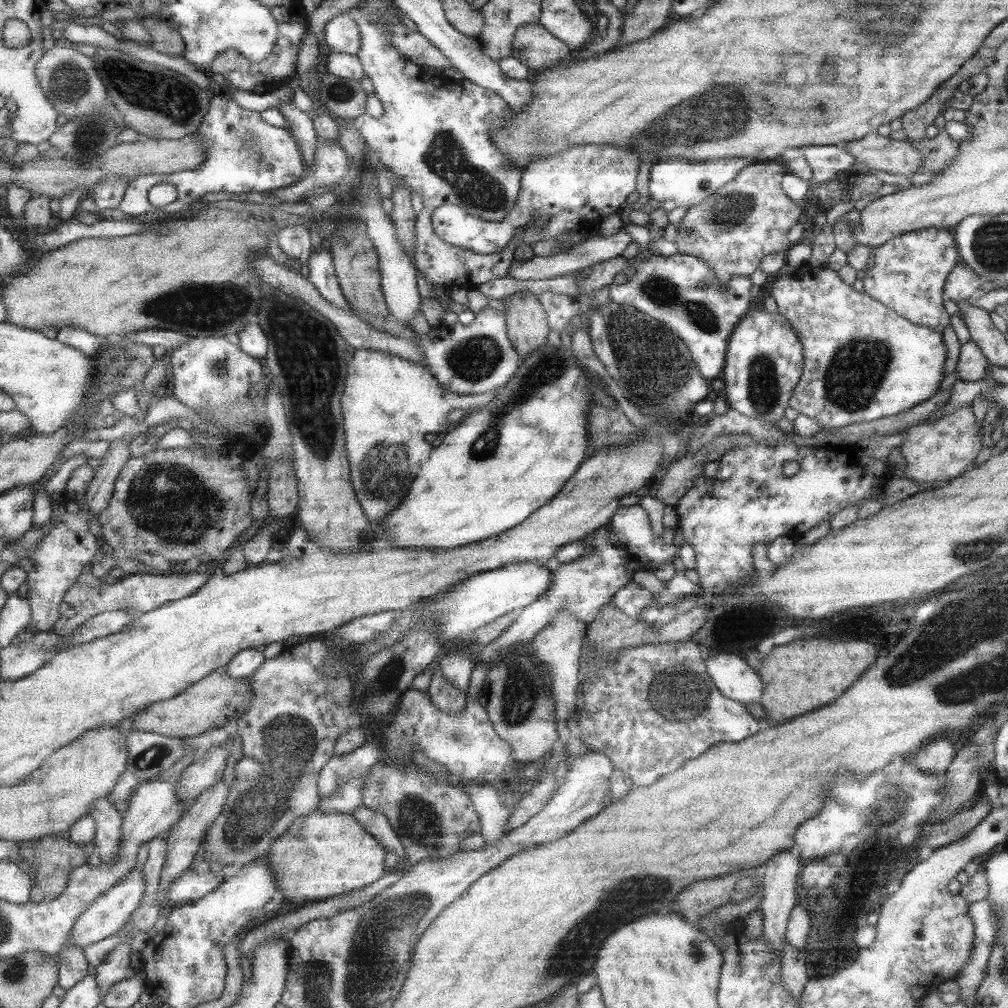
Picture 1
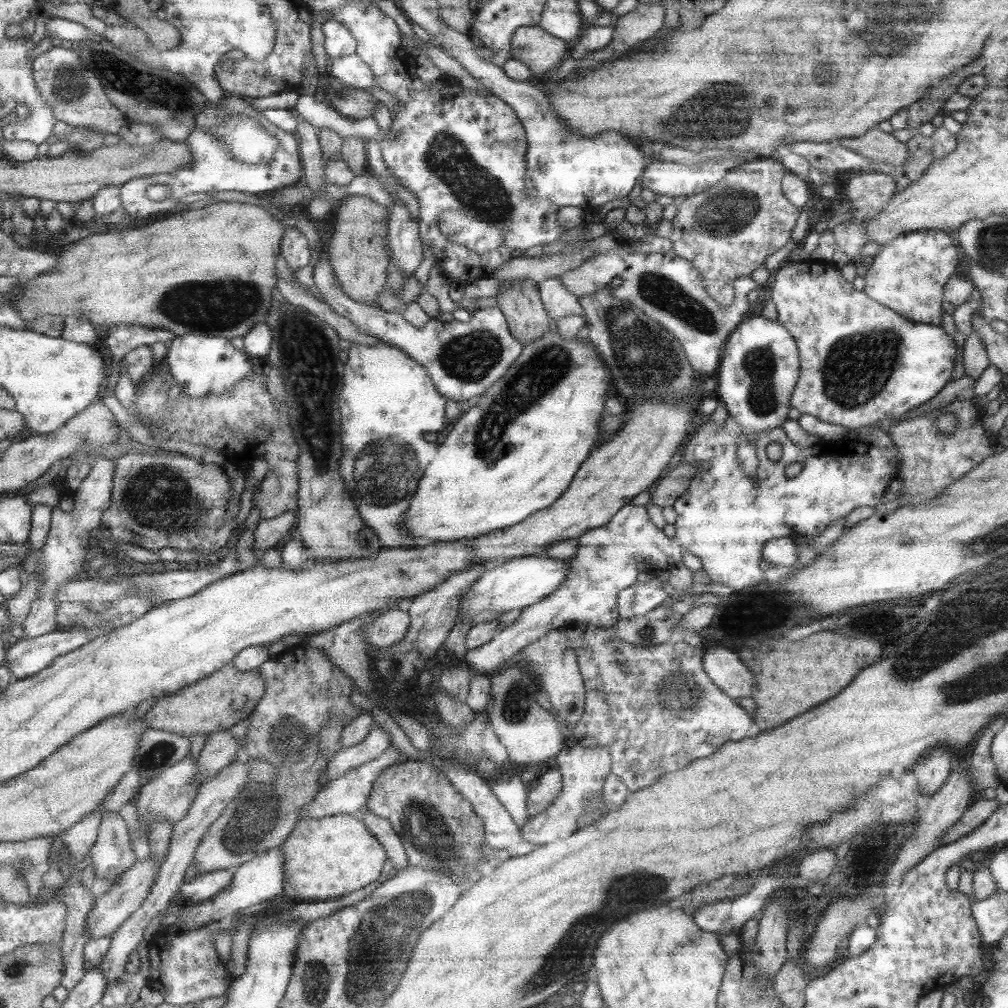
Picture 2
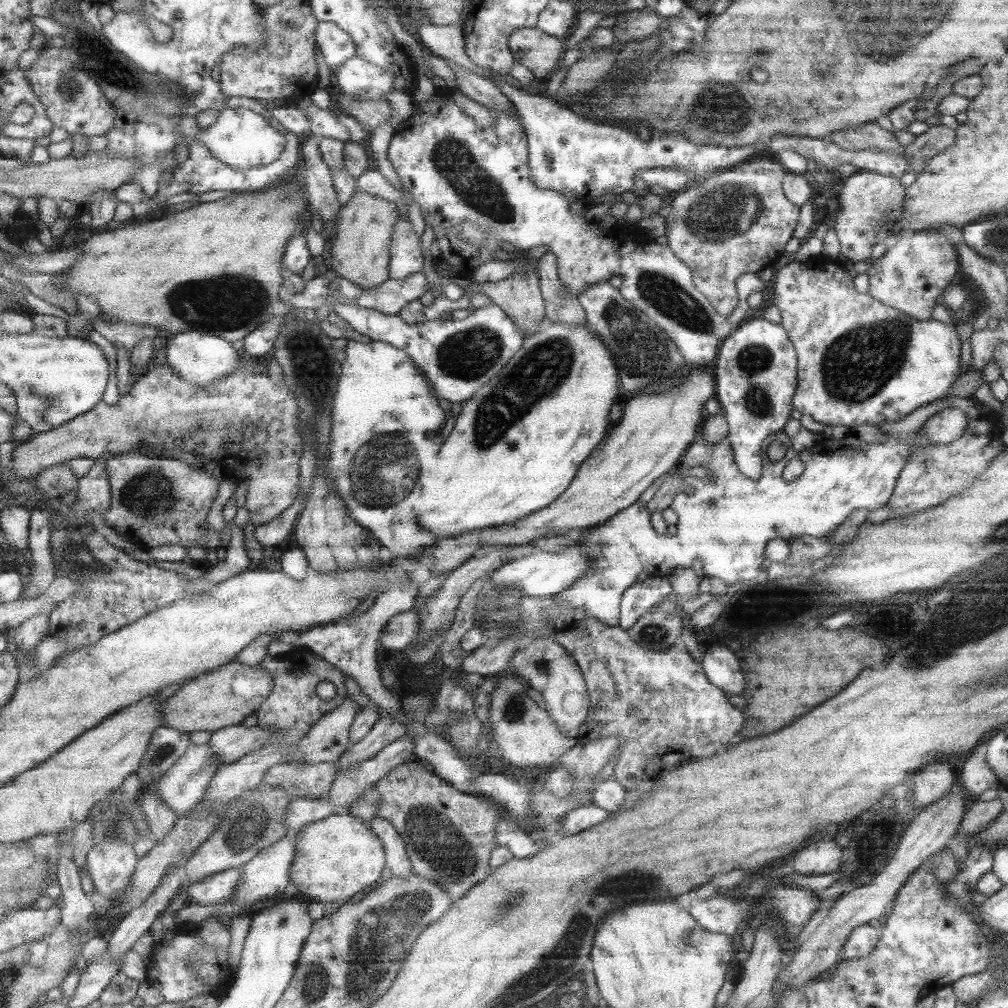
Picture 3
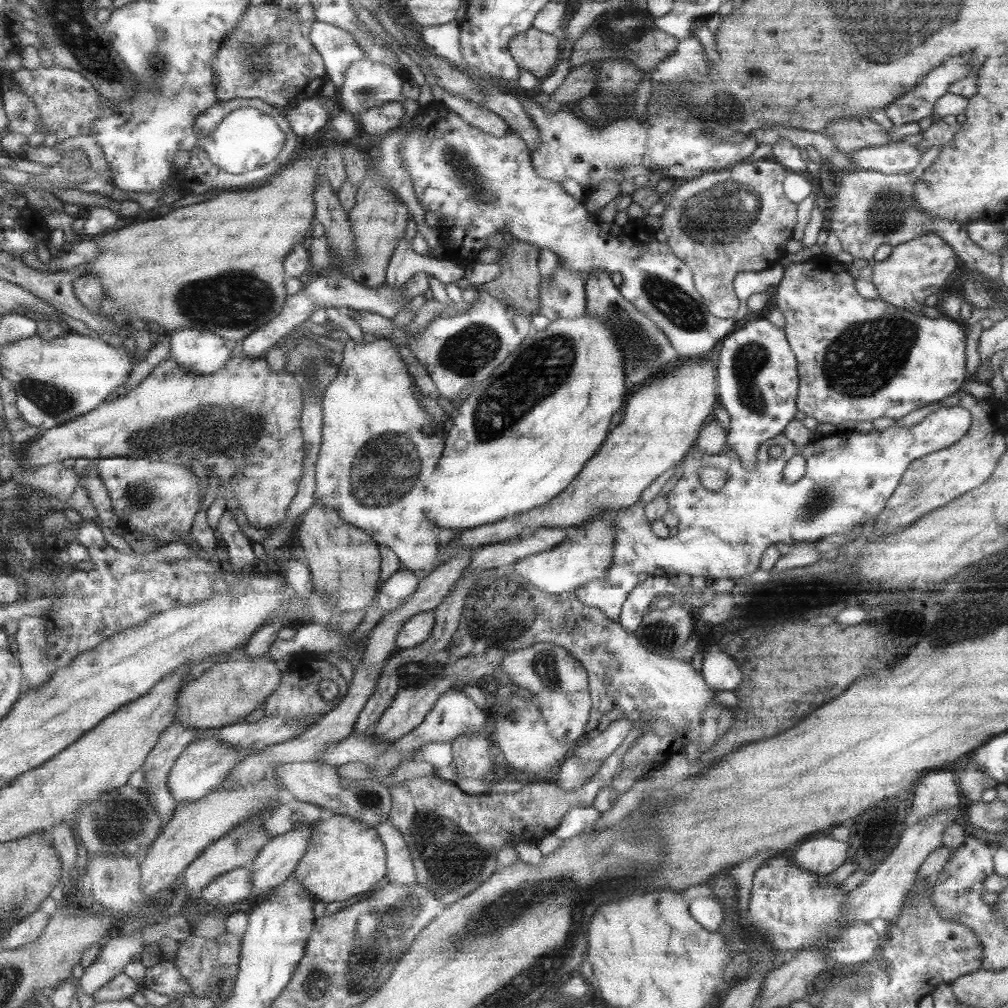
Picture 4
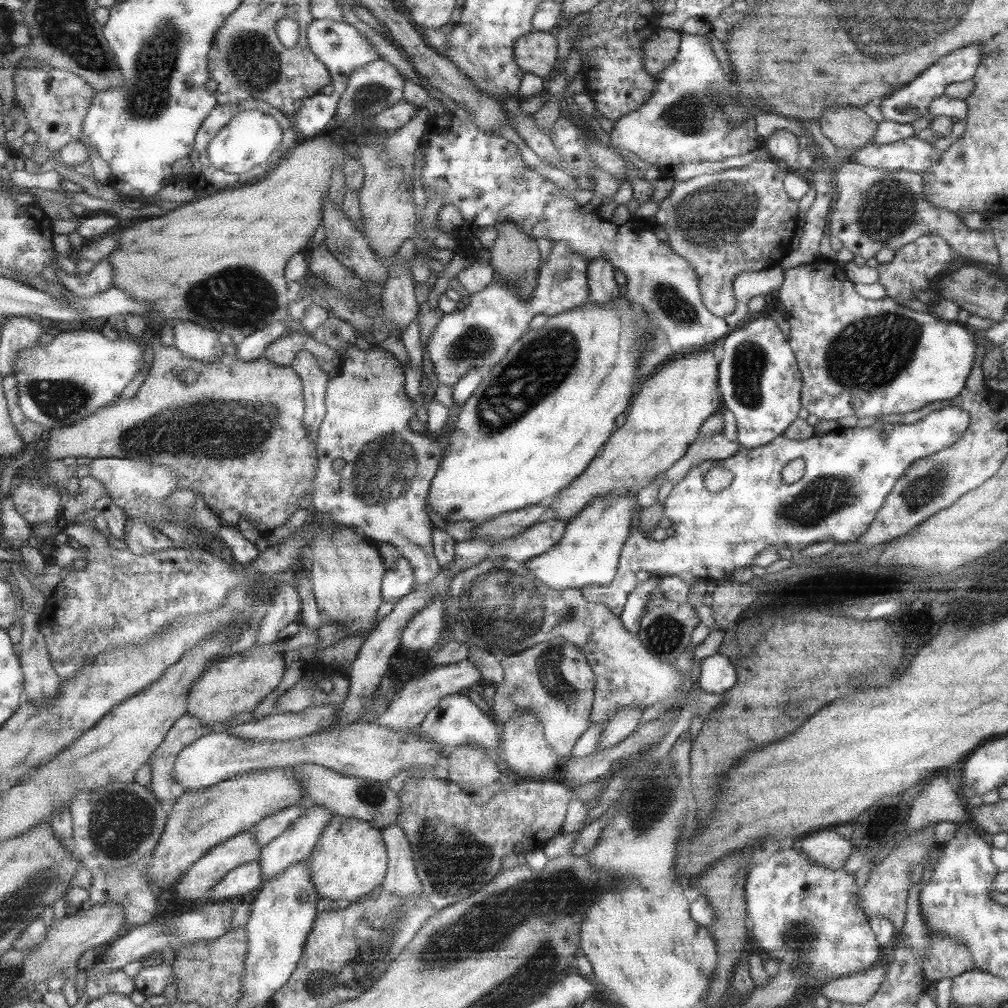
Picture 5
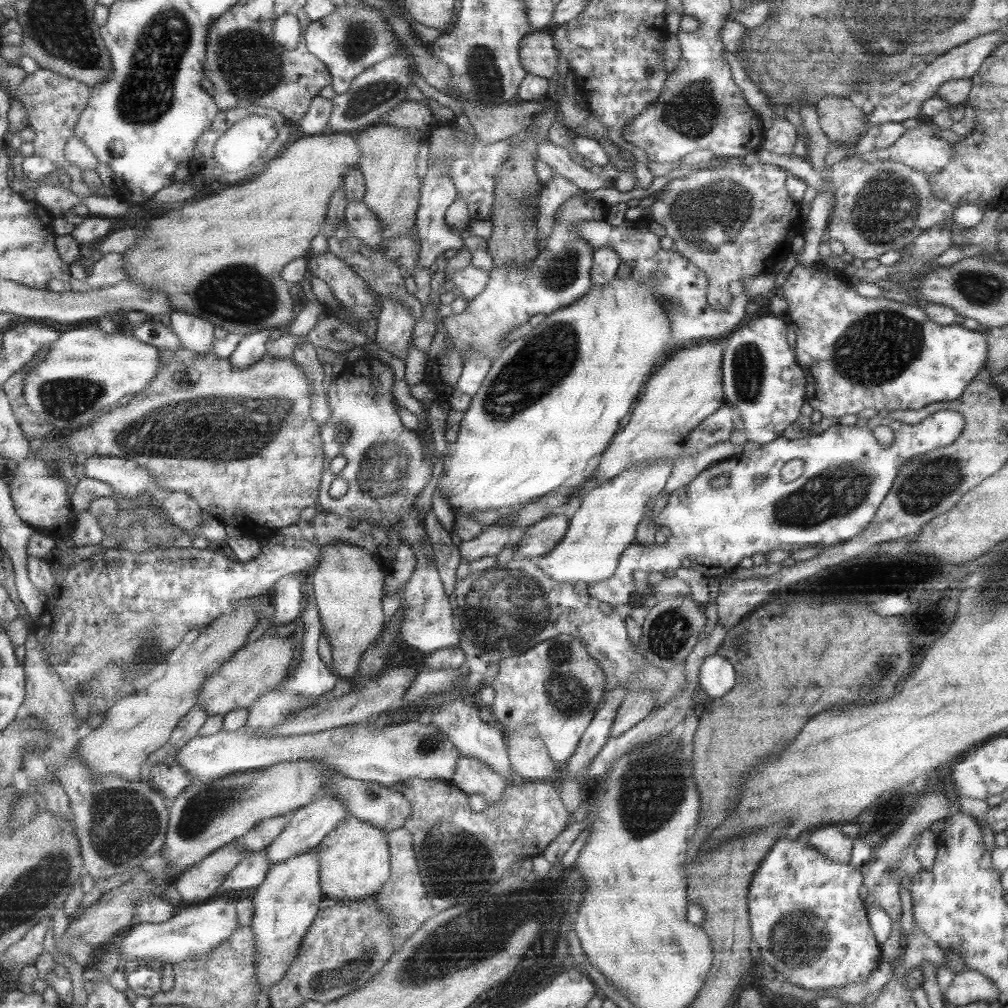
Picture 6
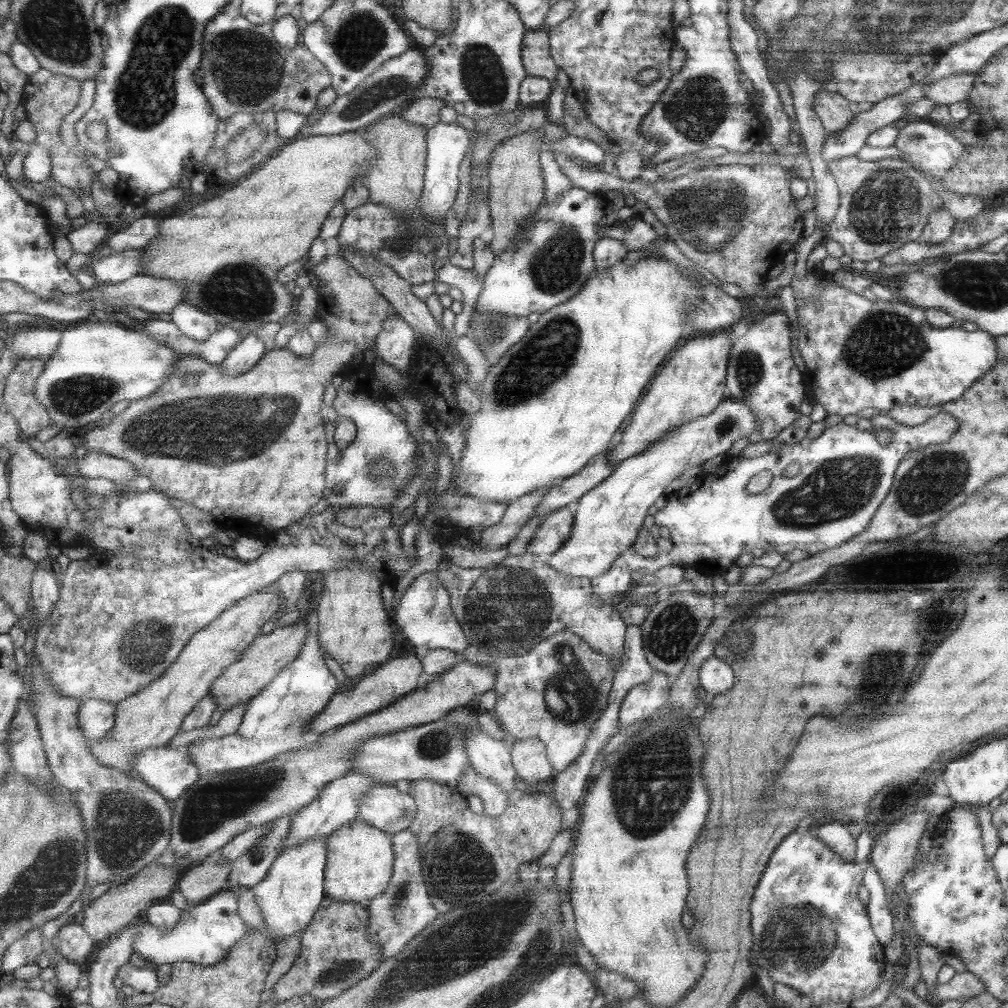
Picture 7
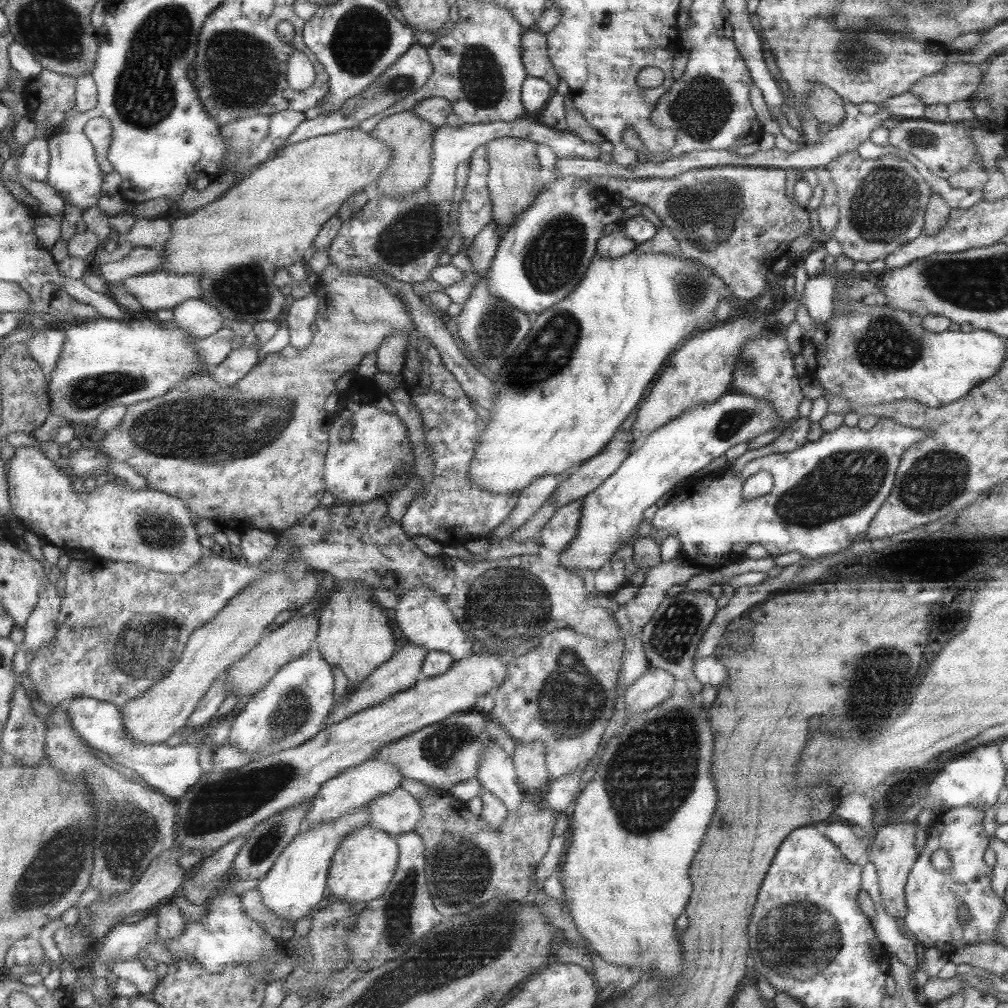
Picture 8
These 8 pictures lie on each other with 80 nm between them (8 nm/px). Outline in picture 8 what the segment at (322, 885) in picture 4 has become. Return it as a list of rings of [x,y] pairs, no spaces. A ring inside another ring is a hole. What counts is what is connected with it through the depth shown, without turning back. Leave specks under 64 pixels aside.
[[[371,826],[354,830],[343,840],[331,863],[328,888],[331,899],[348,903],[371,902],[381,898],[398,871],[398,838]]]

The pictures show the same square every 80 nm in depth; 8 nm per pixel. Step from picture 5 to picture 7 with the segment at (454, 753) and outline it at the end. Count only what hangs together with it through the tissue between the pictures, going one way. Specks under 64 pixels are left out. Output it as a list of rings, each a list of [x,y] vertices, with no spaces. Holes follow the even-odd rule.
[[[472,765],[463,775],[459,785],[483,801],[485,815],[499,817],[507,811],[507,806],[510,803],[508,793],[490,778],[477,773]]]

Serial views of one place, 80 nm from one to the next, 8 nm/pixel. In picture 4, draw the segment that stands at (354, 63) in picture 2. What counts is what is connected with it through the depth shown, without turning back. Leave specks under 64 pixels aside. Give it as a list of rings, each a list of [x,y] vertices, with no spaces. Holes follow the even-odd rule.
[[[369,58],[355,62],[347,70],[344,79],[339,103],[344,111],[354,116],[355,121],[358,120],[359,114],[368,108],[375,108],[376,105],[387,104],[388,102],[398,102],[404,98],[404,78],[392,66],[382,62],[375,62]]]

